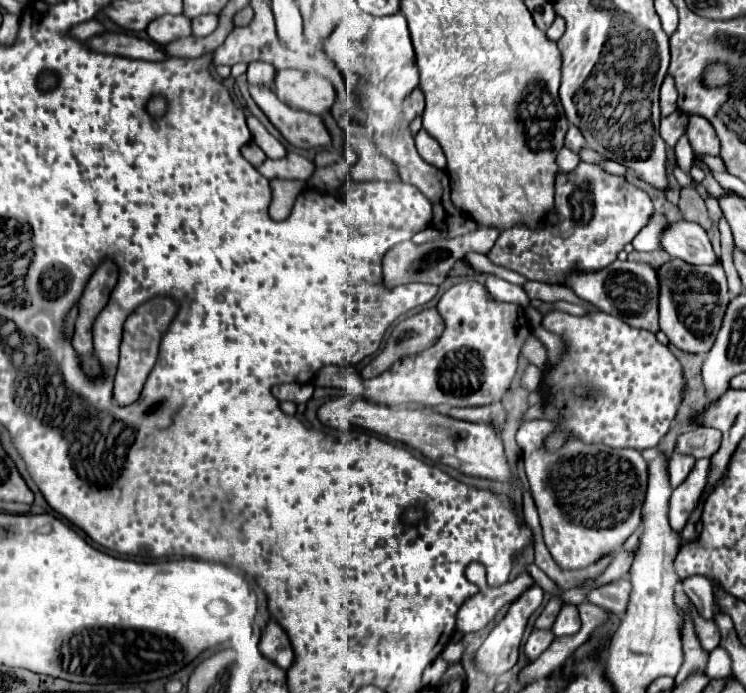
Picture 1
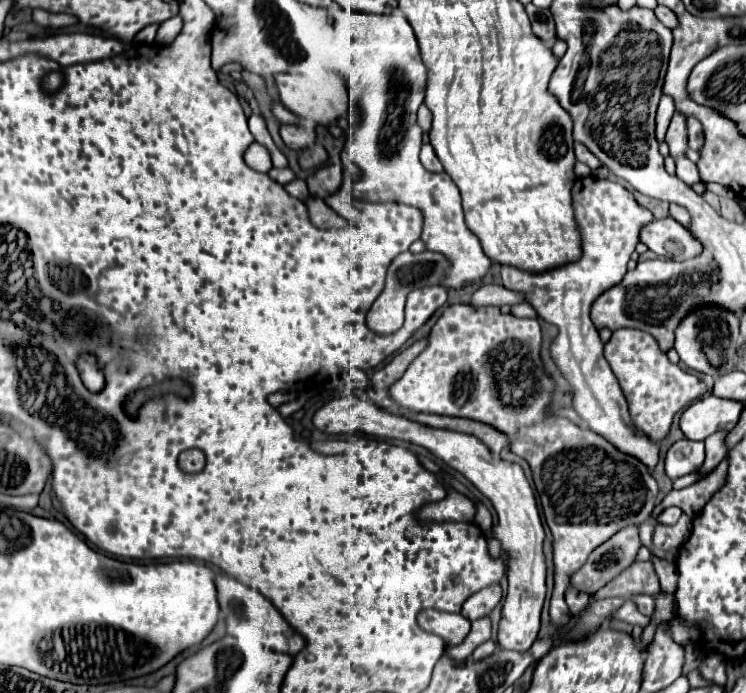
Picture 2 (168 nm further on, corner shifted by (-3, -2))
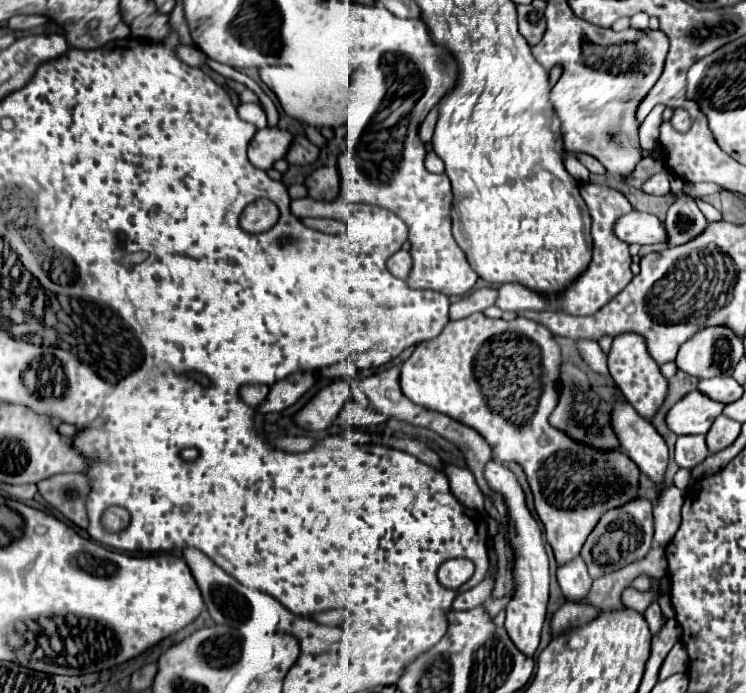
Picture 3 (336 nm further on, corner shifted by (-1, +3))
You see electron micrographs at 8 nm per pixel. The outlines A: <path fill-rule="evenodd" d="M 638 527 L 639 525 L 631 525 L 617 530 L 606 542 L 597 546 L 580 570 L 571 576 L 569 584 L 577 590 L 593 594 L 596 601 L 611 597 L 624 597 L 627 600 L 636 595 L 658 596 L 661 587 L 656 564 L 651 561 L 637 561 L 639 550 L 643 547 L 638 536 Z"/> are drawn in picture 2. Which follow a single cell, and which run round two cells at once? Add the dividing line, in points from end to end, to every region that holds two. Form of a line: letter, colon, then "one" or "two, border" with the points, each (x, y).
A: two, border (636, 561), (608, 581), (594, 595)

